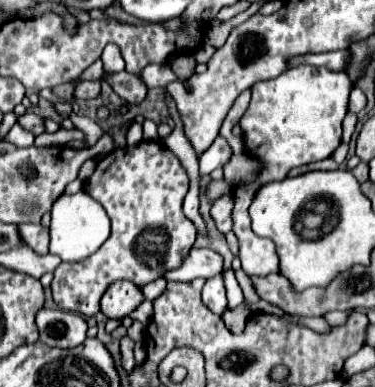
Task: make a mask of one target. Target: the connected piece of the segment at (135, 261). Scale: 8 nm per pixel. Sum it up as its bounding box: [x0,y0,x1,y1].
[51,141,197,317]

